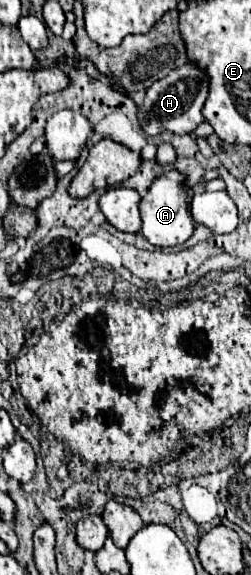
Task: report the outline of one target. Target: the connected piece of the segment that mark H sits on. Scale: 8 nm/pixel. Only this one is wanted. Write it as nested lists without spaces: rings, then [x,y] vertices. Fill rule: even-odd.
[[[185,63],[183,67],[173,69],[167,77],[155,81],[145,93],[145,101],[139,107],[139,121],[143,131],[147,135],[157,135],[163,129],[179,135],[193,133],[195,127],[205,119],[201,111],[207,99],[207,91],[207,73],[197,63]]]

